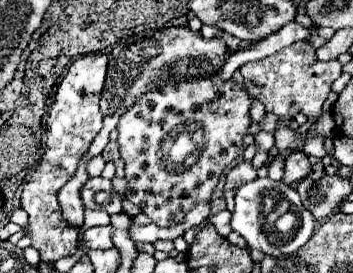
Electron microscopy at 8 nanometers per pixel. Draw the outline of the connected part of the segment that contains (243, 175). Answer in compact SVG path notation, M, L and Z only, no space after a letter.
M241 161L237 167L233 167L229 171L227 181L225 181L225 191L223 191L229 211L233 211L233 207L235 207L235 203L233 203L235 189L239 189L239 185L255 181L255 179L257 179L257 171L251 167L251 161Z

